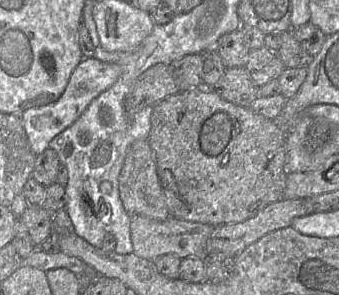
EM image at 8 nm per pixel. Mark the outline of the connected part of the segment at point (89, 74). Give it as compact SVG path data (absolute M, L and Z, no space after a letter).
M94 57L83 58L73 70L63 94L56 102L23 111L20 117L33 153L39 155L49 148L51 140L72 125L93 99L118 80L121 72L117 63L103 62Z

